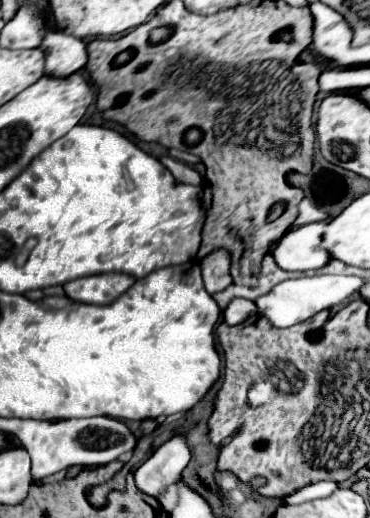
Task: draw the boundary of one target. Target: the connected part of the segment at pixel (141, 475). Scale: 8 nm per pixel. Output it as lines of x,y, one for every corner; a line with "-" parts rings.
183,436
171,438
135,470
133,476
135,476
137,490
153,498
159,498
159,494
167,486
179,482
181,472
187,466
189,458
191,458
191,452
187,448
185,438

